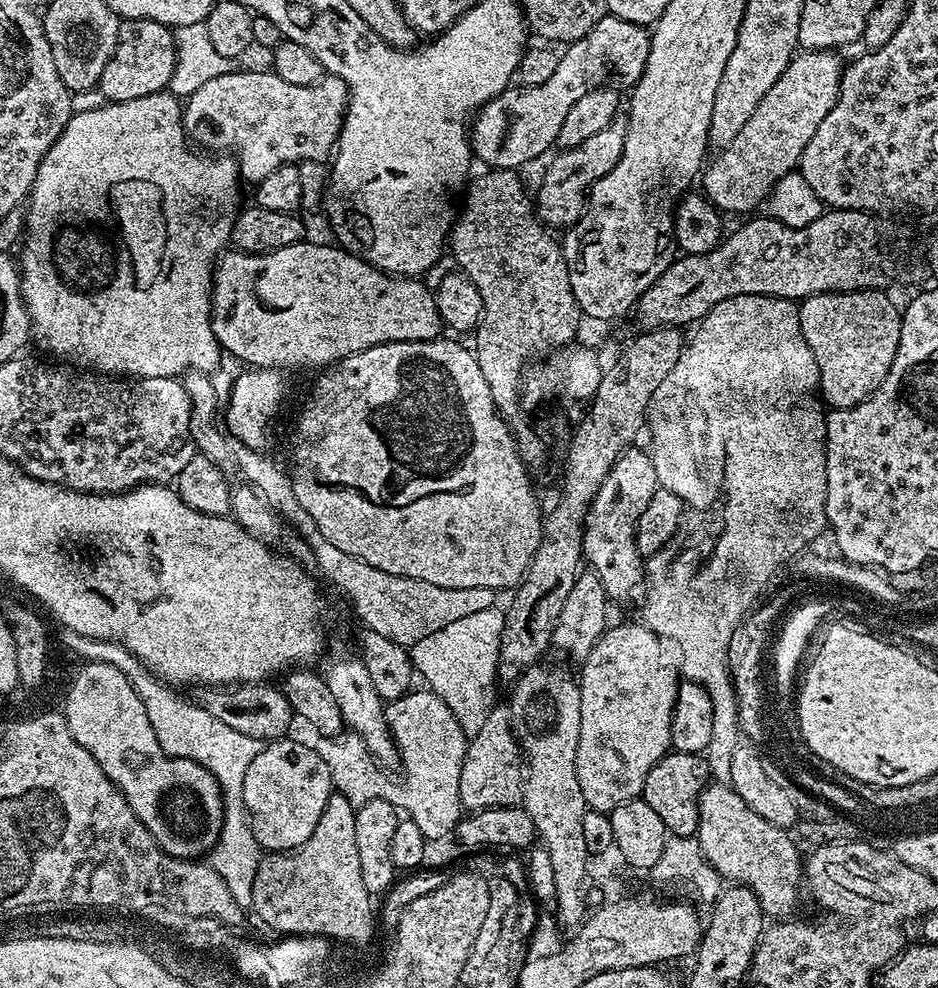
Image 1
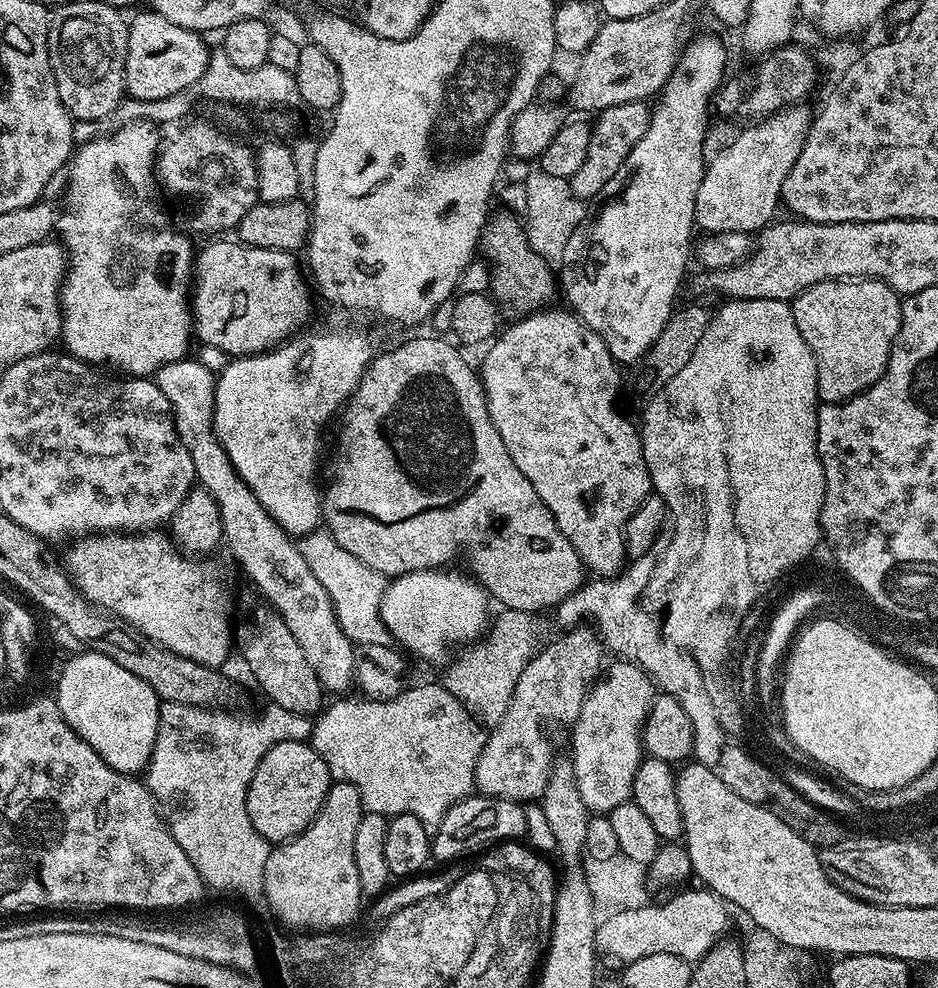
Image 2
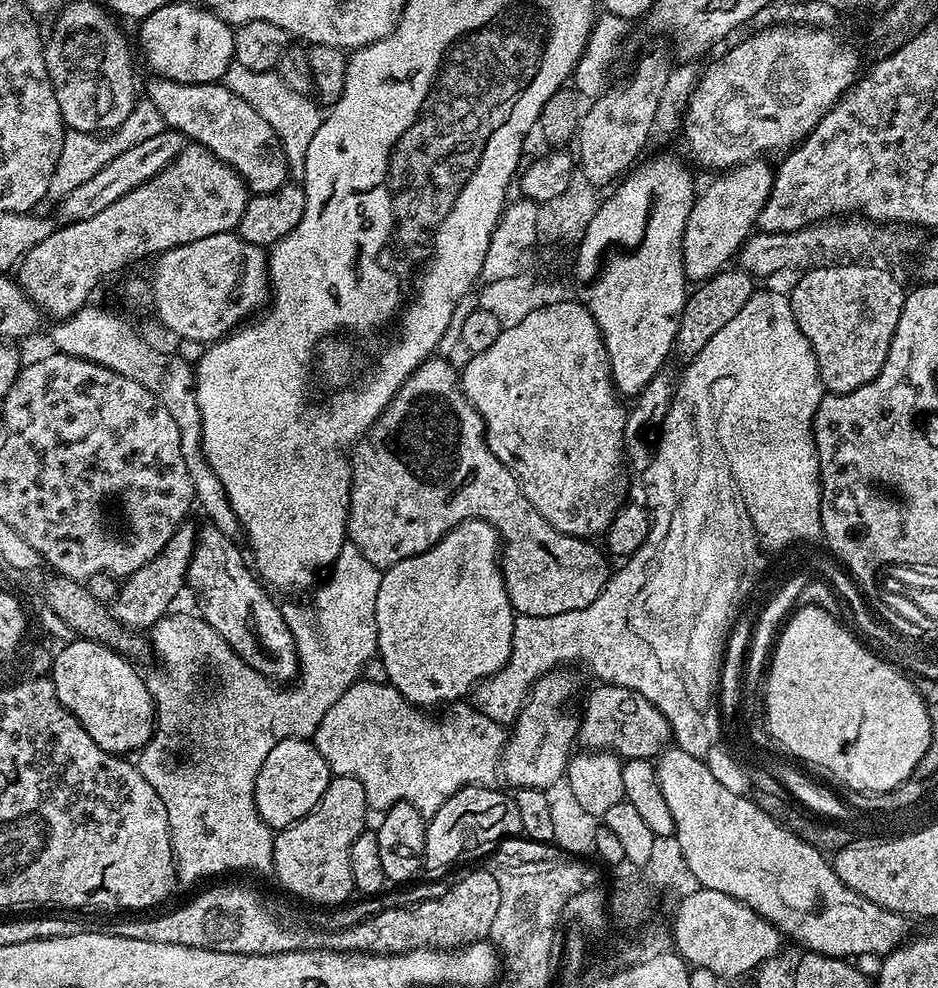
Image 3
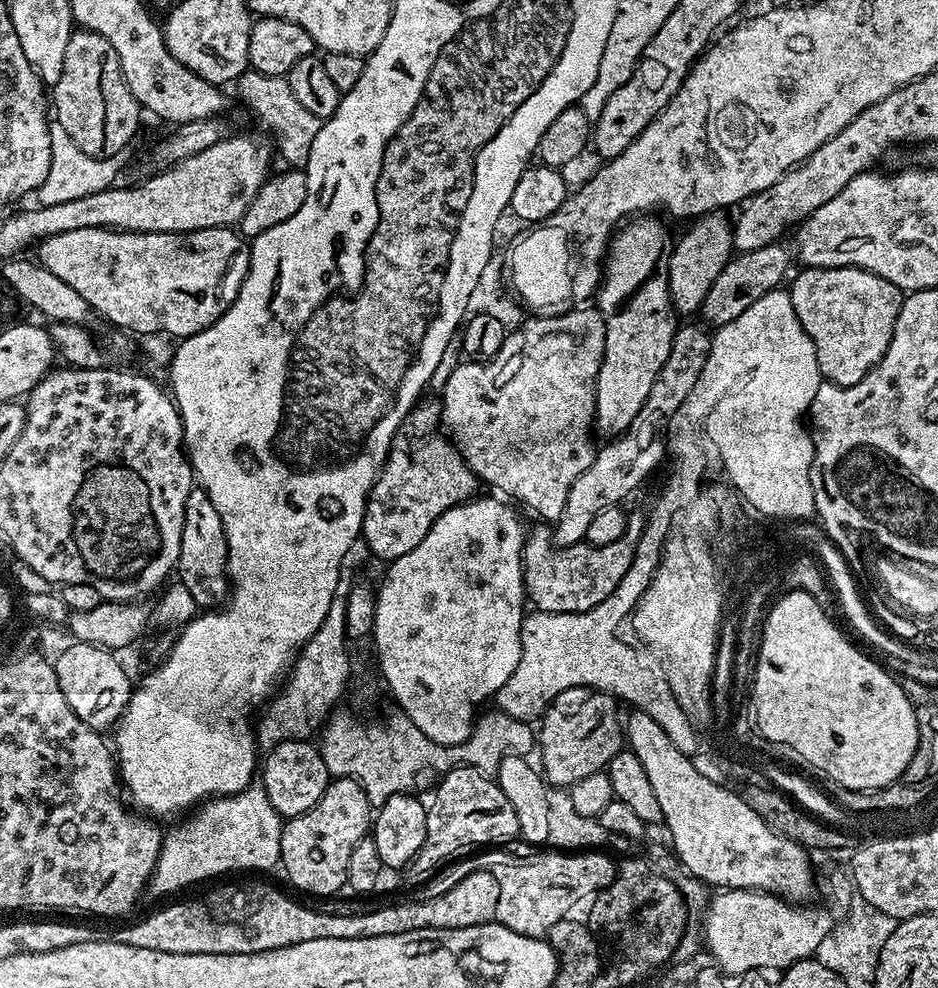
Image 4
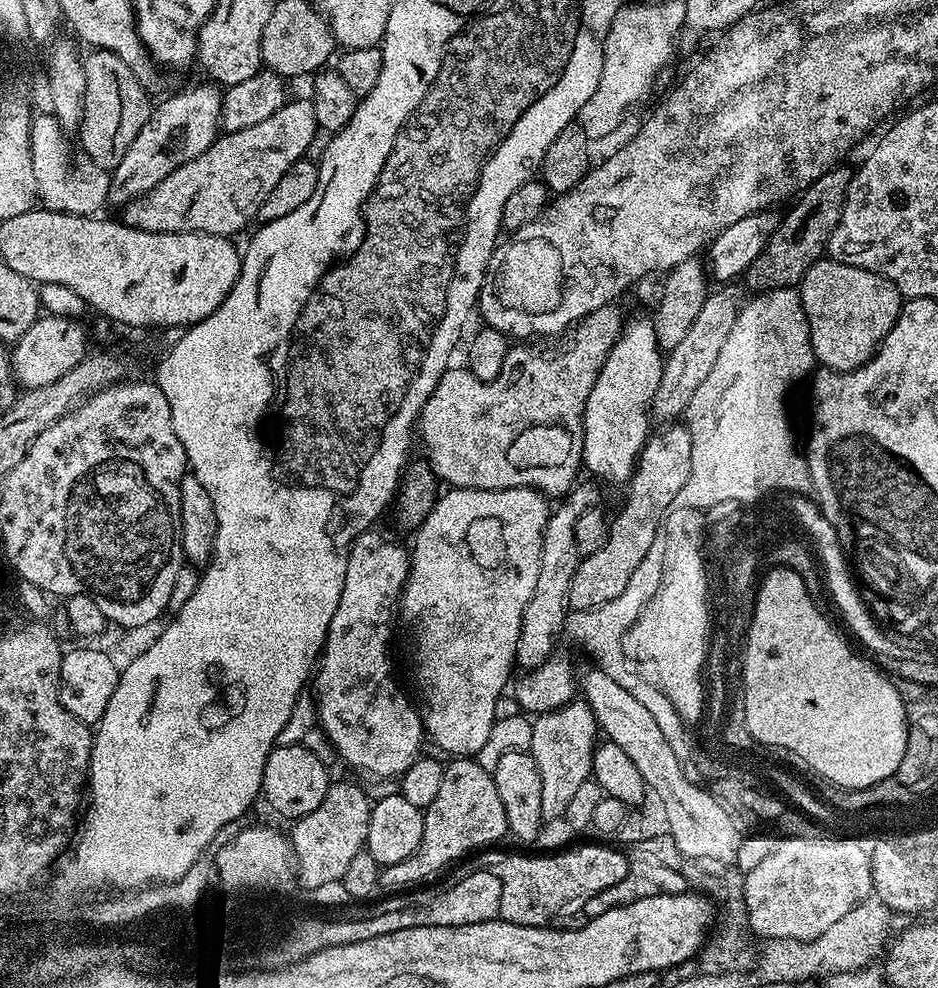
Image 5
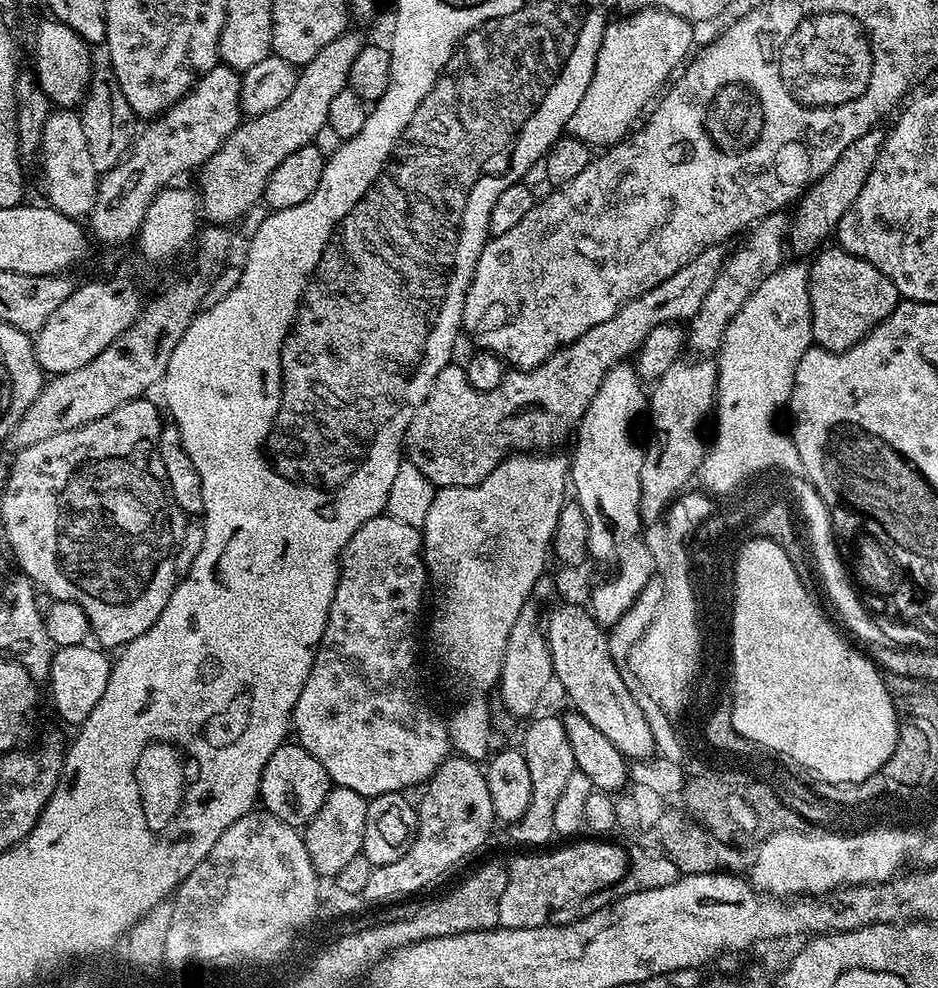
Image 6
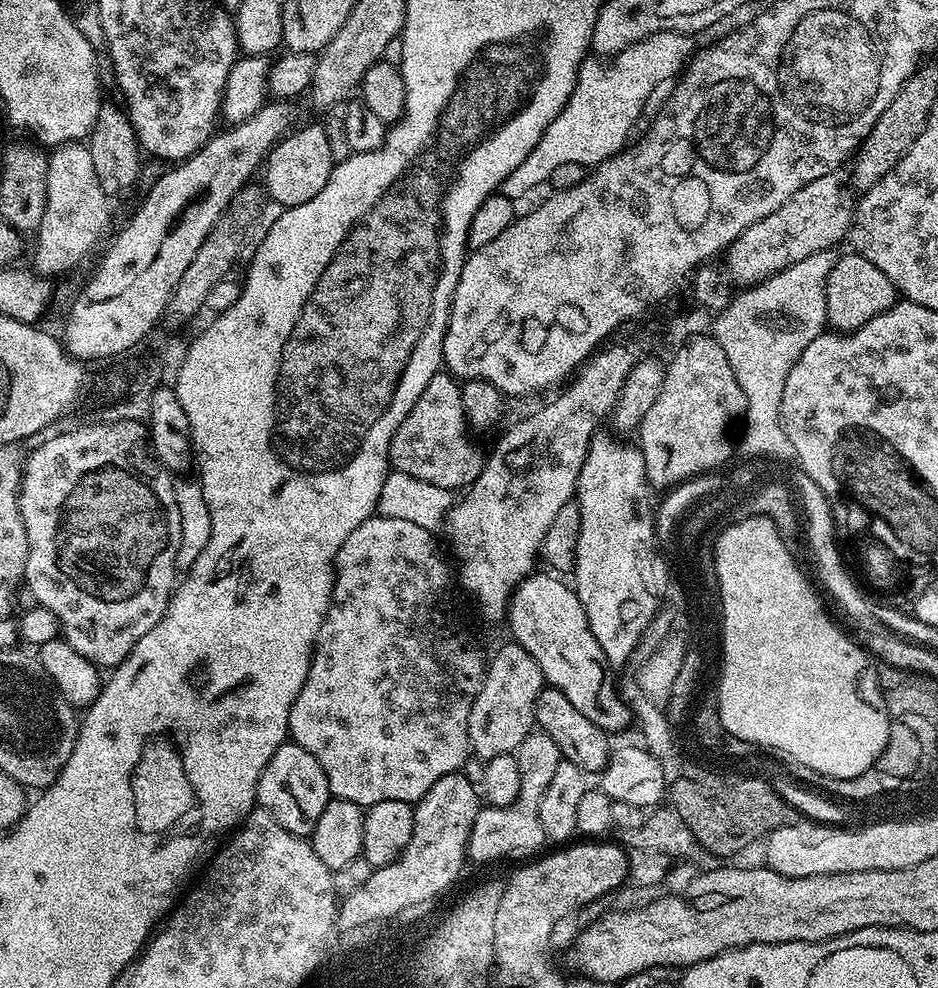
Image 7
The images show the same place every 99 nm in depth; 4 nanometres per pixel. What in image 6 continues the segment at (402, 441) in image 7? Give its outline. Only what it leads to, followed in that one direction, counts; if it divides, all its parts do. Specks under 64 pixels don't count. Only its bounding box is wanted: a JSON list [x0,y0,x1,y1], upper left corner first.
[403,246,724,488]

